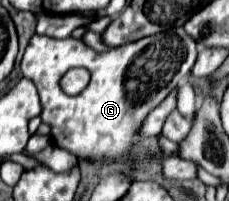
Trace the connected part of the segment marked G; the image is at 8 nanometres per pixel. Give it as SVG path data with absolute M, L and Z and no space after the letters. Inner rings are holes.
M173 26L169 32L161 32L157 36L145 36L137 42L129 42L129 44L111 48L107 52L95 52L75 38L57 40L57 38L35 34L21 60L21 72L39 90L41 106L43 106L41 120L51 124L53 144L69 150L77 158L103 156L109 160L109 158L125 158L129 154L133 138L137 136L137 130L145 120L145 116L177 88L179 80L191 72L195 60L197 60L197 42L183 30L183 26ZM77 66L83 66L91 72L91 84L81 94L67 96L61 90L59 80L67 70Z

